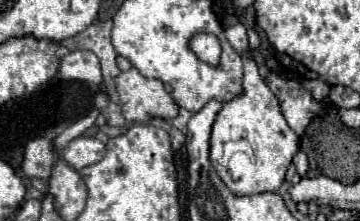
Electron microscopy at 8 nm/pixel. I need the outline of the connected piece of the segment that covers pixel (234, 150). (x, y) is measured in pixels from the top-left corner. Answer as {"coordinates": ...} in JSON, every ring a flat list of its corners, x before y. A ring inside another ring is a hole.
{"coordinates":[[242,23,228,27,226,39,242,57,244,93,224,103,218,111,210,139,210,163,220,179,226,183,226,187,238,197,278,191,284,183,294,153,300,149,300,137,288,127,286,119,280,113,278,99,258,73,258,65,250,55,246,27]]}

